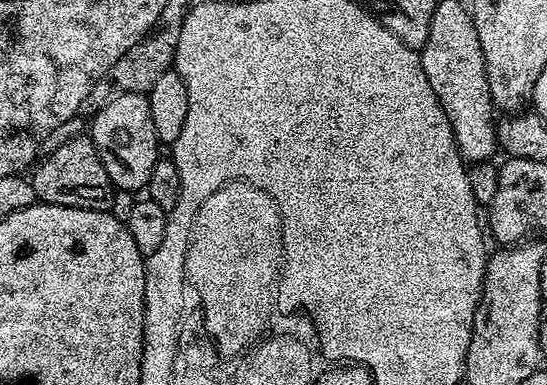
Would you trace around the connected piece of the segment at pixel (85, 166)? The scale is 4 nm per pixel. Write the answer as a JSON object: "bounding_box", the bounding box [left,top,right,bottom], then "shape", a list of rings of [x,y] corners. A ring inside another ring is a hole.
{"bounding_box":[30,134,114,212],"shape":[[[83,134],[61,146],[54,154],[43,157],[35,165],[30,179],[36,191],[37,201],[71,208],[85,208],[107,212],[112,207],[114,189],[106,166],[94,146],[91,135]]]}

